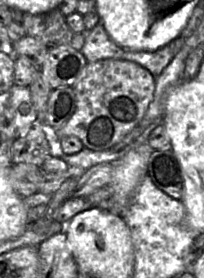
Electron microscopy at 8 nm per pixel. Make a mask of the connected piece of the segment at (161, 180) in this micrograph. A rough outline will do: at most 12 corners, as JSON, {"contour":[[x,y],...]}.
{"contour":[[172,149],[152,151],[148,176],[181,200],[183,180]]}

